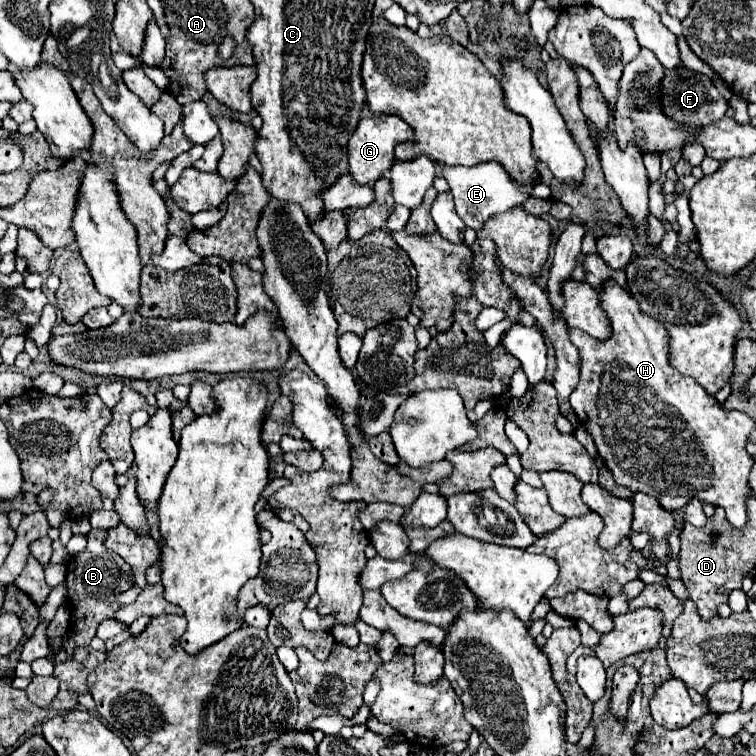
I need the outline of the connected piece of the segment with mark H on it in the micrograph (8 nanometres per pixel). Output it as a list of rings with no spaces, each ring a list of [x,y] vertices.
[[[611,282],[611,284],[605,284],[603,286],[603,292],[599,294],[601,298],[601,306],[605,308],[607,316],[611,318],[611,324],[613,324],[613,334],[609,340],[595,340],[591,336],[587,336],[587,332],[581,332],[581,330],[569,330],[569,336],[571,336],[571,342],[579,348],[581,352],[581,382],[577,384],[577,388],[573,390],[573,394],[569,396],[569,402],[571,402],[571,408],[575,410],[581,426],[587,428],[587,432],[591,432],[595,444],[597,444],[597,452],[599,456],[605,460],[607,468],[613,472],[615,476],[615,482],[621,484],[621,486],[627,486],[631,488],[633,492],[639,490],[639,492],[647,492],[649,496],[655,496],[659,500],[659,504],[663,504],[663,508],[667,510],[675,510],[675,508],[681,508],[681,506],[675,506],[675,500],[677,498],[699,498],[701,502],[709,502],[713,506],[721,506],[725,512],[727,512],[727,520],[735,526],[735,528],[745,528],[745,522],[747,522],[747,498],[751,496],[751,486],[749,486],[749,472],[751,472],[751,466],[755,464],[753,456],[749,456],[747,452],[747,440],[749,440],[749,434],[755,430],[755,422],[745,414],[745,412],[739,412],[739,410],[725,410],[713,396],[707,394],[707,390],[697,384],[693,378],[687,378],[679,372],[675,372],[671,366],[669,366],[669,356],[667,356],[667,330],[657,322],[653,320],[651,316],[643,314],[639,310],[639,306],[635,304],[635,300],[631,298],[629,292],[625,292],[619,284]]]

